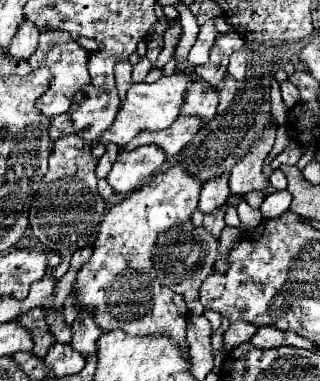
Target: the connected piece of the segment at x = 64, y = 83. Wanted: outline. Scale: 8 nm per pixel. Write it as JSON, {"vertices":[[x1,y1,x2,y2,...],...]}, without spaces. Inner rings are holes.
{"vertices":[[43,31,41,37,39,37,39,45,37,45,37,51,33,53,33,59,29,59,29,65,33,71,41,69,41,67,47,67,51,71,51,85,49,89,37,99,37,109,47,115,47,117,53,117,53,115,61,115,61,113,67,113,69,109,69,103,73,99,73,95,89,83,89,73,87,73,87,57,89,57,89,51,79,47,69,33,65,31]]}

